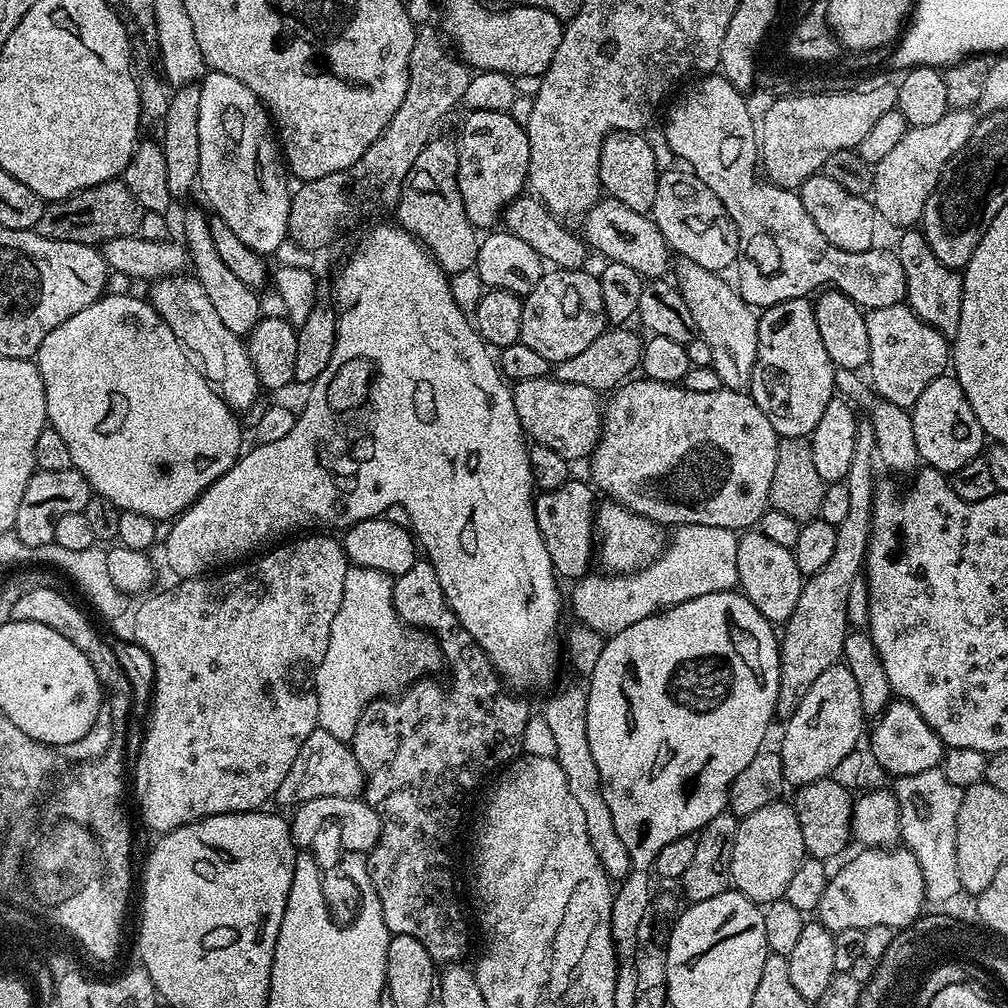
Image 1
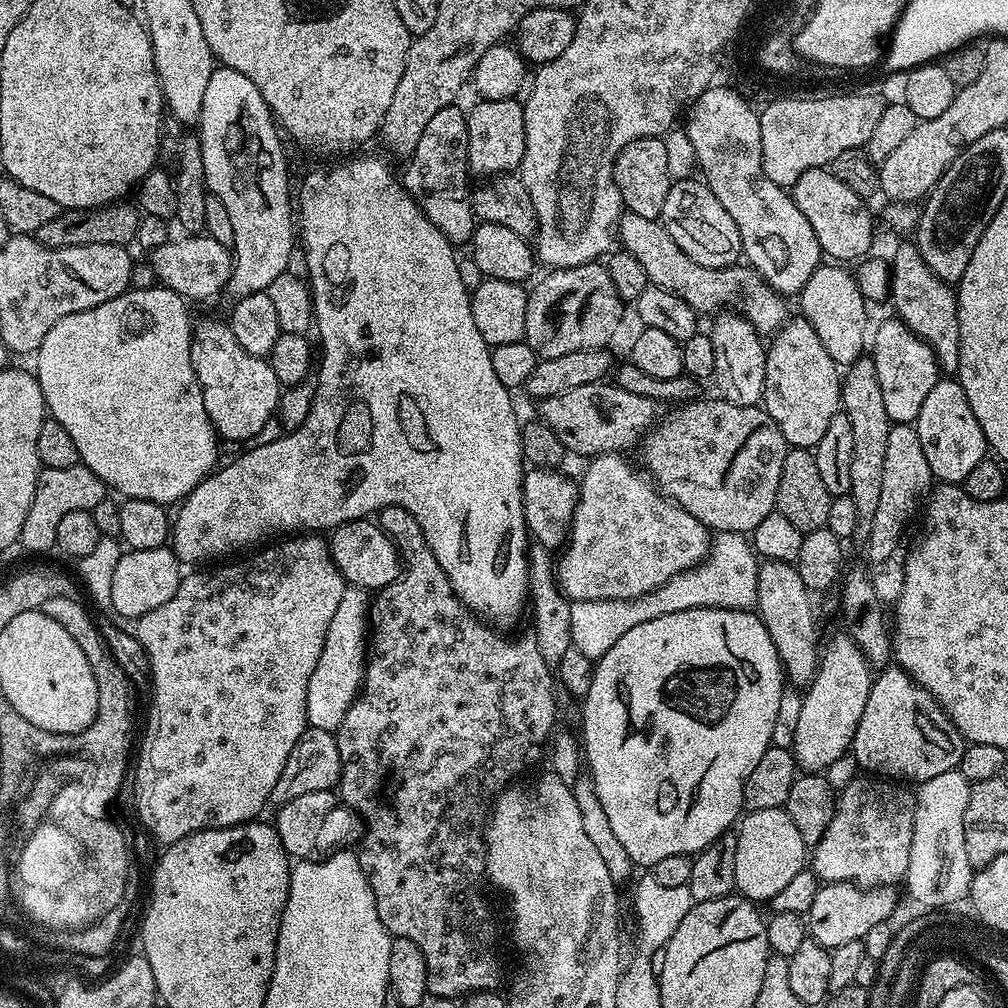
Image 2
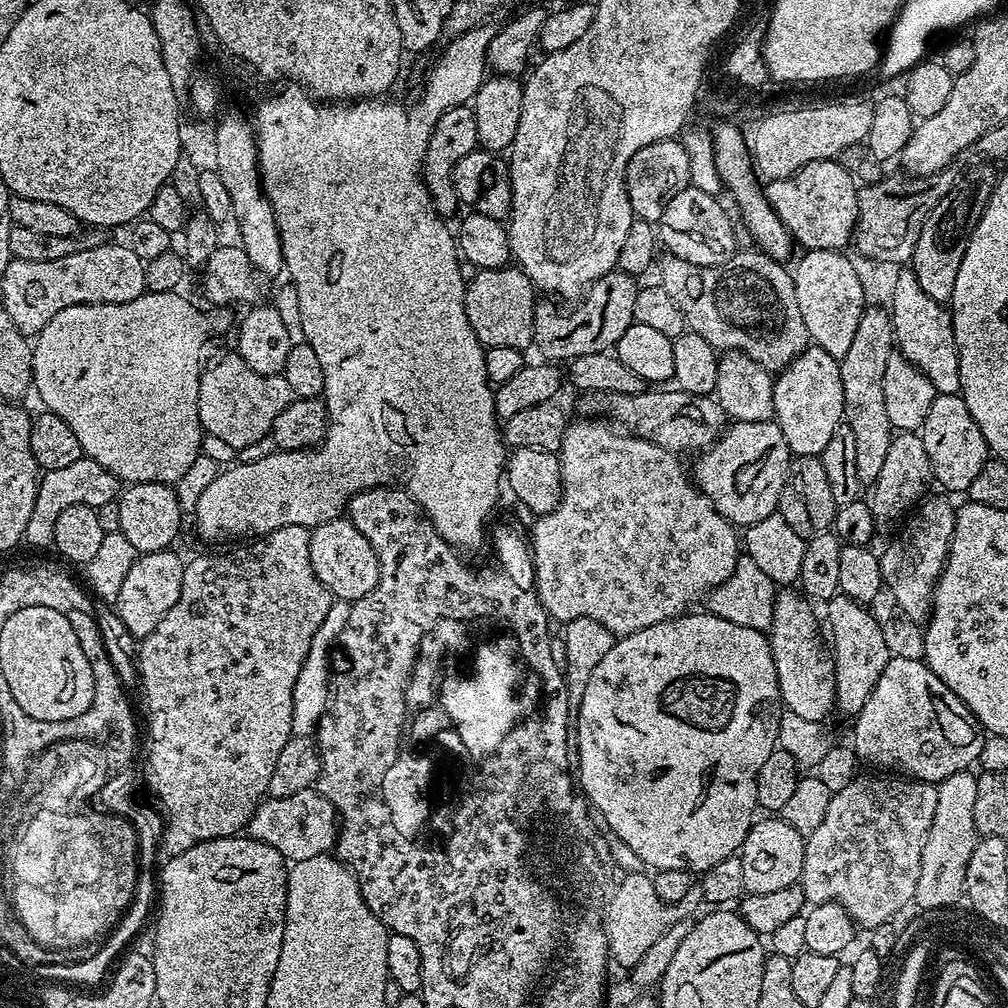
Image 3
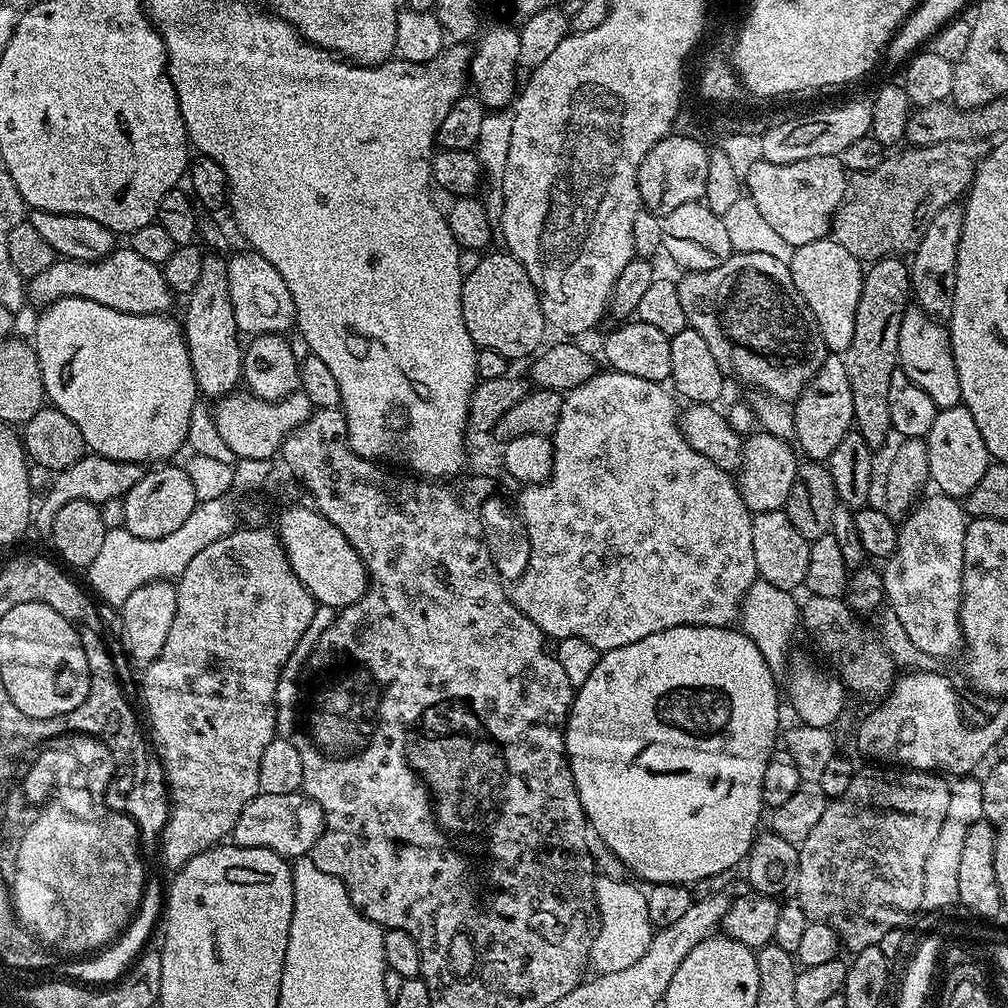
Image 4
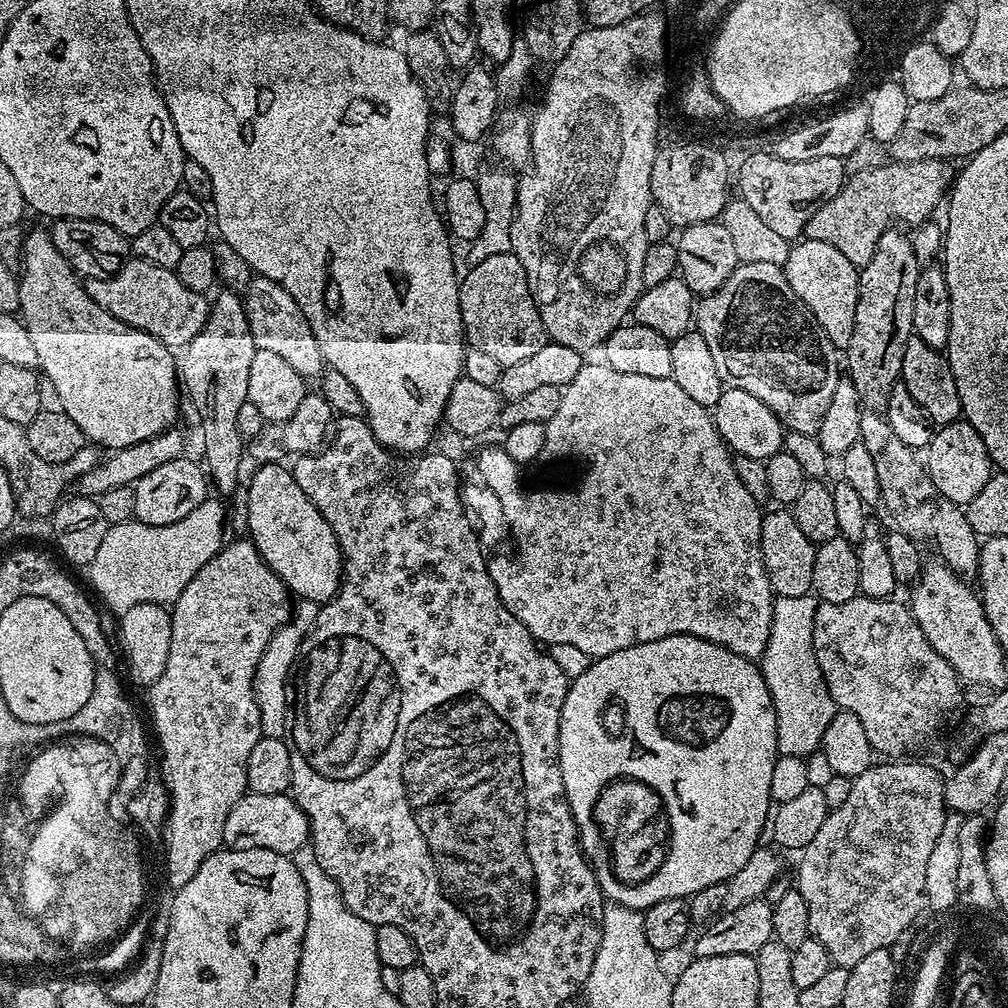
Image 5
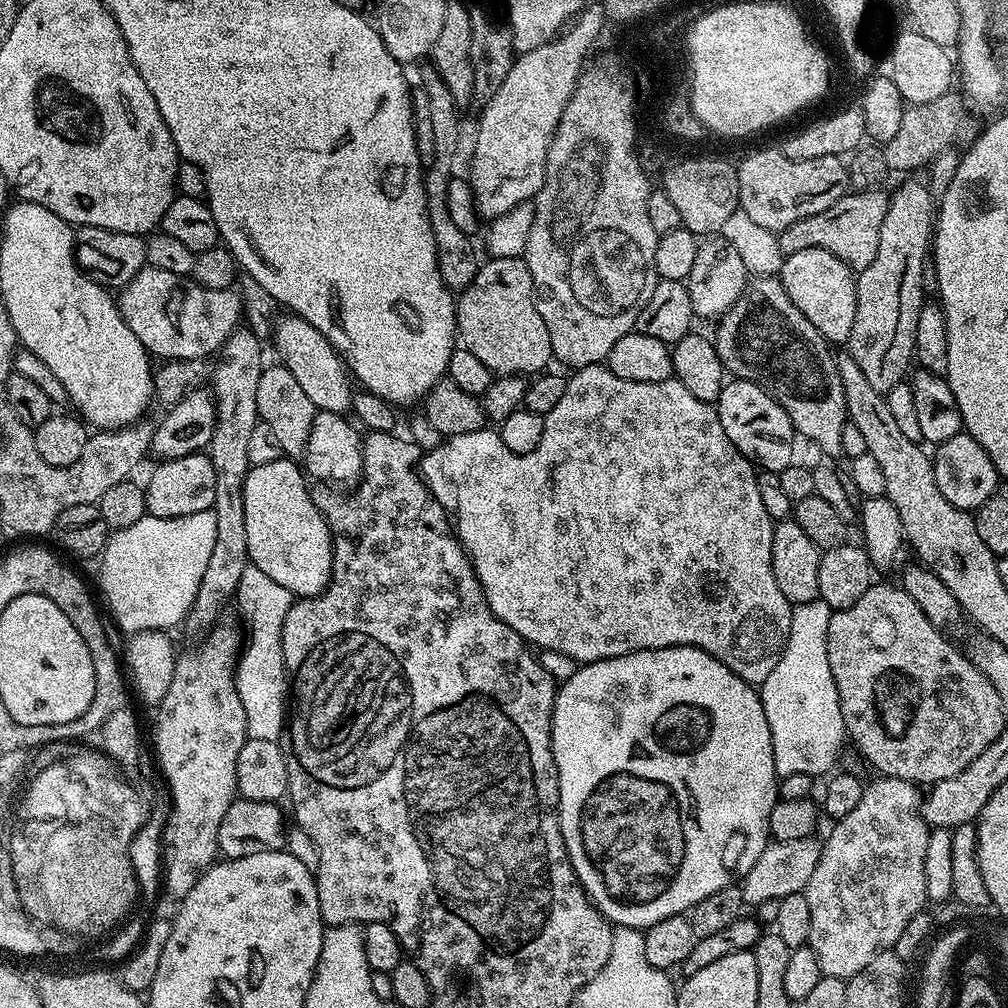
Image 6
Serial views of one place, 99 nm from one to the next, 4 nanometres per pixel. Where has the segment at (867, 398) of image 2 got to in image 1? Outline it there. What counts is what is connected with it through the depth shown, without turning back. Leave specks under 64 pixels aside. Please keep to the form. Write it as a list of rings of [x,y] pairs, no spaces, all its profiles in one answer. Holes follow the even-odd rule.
[[[868,422],[856,425],[856,445],[854,446],[854,462],[850,462],[850,470],[842,483],[850,490],[850,507],[846,519],[836,525],[836,541],[834,554],[818,570],[818,574],[807,577],[802,594],[798,594],[798,606],[794,606],[794,614],[782,625],[780,645],[780,681],[778,682],[778,702],[776,715],[787,722],[798,710],[798,702],[806,698],[806,690],[814,686],[814,678],[830,666],[841,663],[844,655],[844,643],[850,631],[847,620],[847,599],[850,584],[854,578],[862,575],[864,555],[868,552],[868,539],[872,536],[872,499],[876,493],[878,477],[872,473],[873,462],[877,459],[874,430]]]

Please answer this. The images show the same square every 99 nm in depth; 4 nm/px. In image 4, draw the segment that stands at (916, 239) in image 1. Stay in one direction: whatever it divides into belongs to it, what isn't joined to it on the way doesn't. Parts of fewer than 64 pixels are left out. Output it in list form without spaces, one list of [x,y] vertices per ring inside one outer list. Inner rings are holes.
[[[909,306],[904,311],[902,326],[898,329],[899,371],[914,382],[934,402],[937,410],[953,408],[962,403],[962,390],[958,386],[958,366],[954,366],[952,337],[945,325],[927,316],[921,308]]]

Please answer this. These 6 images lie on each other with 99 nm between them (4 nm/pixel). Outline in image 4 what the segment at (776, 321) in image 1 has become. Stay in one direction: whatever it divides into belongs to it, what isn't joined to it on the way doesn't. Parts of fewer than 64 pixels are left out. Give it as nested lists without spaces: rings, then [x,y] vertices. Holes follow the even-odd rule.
[[[829,354],[818,374],[807,388],[796,397],[792,408],[795,443],[800,443],[799,451],[805,452],[812,462],[824,462],[830,454],[834,454],[834,446],[842,442],[844,435],[853,427],[854,398],[850,394],[850,378],[846,374],[844,357],[840,354]]]

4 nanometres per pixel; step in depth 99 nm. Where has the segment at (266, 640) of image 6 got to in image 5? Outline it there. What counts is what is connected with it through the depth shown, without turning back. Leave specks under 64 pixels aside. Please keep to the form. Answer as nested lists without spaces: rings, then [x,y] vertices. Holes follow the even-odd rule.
[[[300,602],[295,605],[294,615],[288,623],[276,631],[274,638],[270,640],[256,671],[256,701],[260,711],[261,733],[270,738],[284,740],[288,730],[288,719],[286,710],[288,709],[288,682],[290,673],[297,663],[302,652],[304,637],[311,632],[316,625],[317,605],[311,602]]]

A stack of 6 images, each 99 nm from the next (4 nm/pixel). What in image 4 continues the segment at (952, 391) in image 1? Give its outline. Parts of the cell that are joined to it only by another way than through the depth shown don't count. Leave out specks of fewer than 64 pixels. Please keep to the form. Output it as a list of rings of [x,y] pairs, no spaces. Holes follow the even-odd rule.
[[[963,403],[953,408],[941,408],[934,418],[934,426],[930,426],[926,437],[929,454],[929,474],[931,483],[937,484],[939,491],[945,496],[963,498],[978,486],[982,474],[986,474],[990,457],[986,442],[982,442],[982,433]]]

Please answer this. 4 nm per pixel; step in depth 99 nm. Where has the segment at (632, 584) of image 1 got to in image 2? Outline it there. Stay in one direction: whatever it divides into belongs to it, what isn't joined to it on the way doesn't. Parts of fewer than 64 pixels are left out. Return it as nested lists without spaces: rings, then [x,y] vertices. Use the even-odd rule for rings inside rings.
[[[717,532],[711,537],[707,556],[685,572],[679,572],[670,582],[653,592],[633,600],[573,600],[570,608],[572,646],[591,662],[601,660],[638,622],[662,618],[662,614],[678,614],[678,610],[695,608],[725,608],[726,610],[755,609],[758,598],[758,557],[747,535],[739,532]]]

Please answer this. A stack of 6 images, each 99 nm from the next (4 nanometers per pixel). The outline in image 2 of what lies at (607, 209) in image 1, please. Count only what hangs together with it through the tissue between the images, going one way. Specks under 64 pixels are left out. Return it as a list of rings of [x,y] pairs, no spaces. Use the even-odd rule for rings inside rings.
[[[625,211],[618,225],[618,240],[619,243],[620,240],[624,243],[621,245],[630,254],[634,254],[634,258],[638,258],[638,262],[642,262],[642,270],[646,270],[649,281],[655,287],[665,288],[678,294],[678,298],[682,298],[685,306],[697,314],[703,314],[703,312],[716,314],[728,309],[746,317],[761,334],[779,332],[790,319],[789,301],[773,290],[752,267],[698,266],[698,262],[694,262],[694,258],[687,256],[682,246],[678,246],[674,238],[670,238],[670,234],[660,220],[642,218],[642,214]]]

